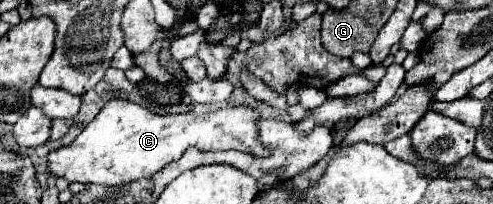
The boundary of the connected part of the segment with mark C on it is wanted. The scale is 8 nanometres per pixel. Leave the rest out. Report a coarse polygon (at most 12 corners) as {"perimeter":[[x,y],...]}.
{"perimeter":[[109,101],[53,177],[121,185],[195,145],[269,155],[257,111],[155,115]]}

